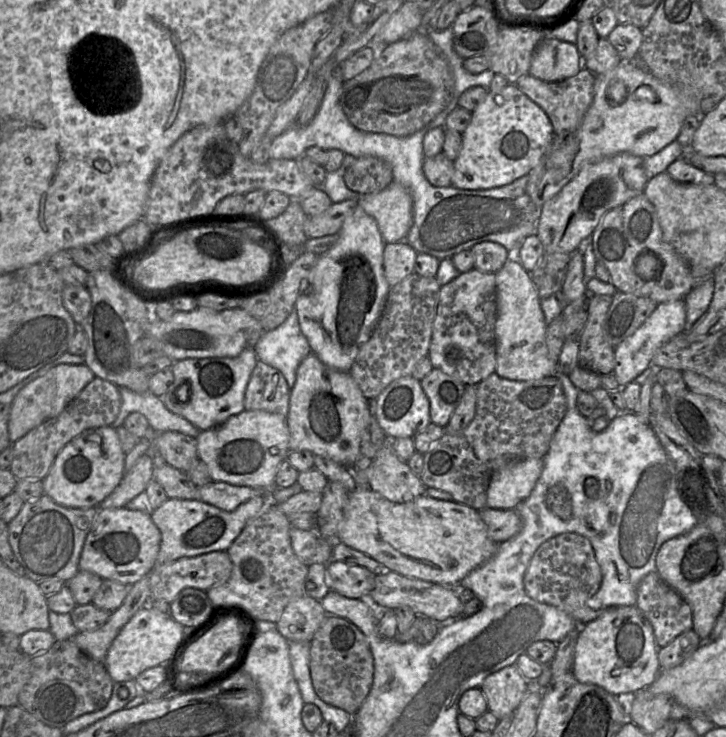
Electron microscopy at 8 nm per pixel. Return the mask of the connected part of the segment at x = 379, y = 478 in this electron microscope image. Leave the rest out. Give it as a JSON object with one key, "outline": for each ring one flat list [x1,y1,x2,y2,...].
{"outline":[[385,438,383,446,367,469,369,489,381,494,391,502,405,503,425,494,426,486,422,483,420,477,411,471,407,462,400,460,395,454,391,439,396,438]]}

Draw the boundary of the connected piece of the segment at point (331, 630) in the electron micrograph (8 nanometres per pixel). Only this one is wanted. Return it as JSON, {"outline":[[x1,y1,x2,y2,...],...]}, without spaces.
{"outline":[[327,615,311,641,310,672,315,692,325,703,354,715,367,698,374,677,374,659,363,632,345,618]]}

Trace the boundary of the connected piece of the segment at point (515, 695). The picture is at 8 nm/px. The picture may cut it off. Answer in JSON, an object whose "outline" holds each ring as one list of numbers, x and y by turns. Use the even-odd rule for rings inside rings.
{"outline":[[512,665,487,676,480,689,487,700,489,712,501,720,514,713,530,687,517,667]]}

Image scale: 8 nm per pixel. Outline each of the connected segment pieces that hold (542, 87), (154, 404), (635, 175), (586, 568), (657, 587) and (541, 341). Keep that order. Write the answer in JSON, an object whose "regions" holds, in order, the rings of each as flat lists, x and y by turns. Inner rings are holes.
{"regions":[[[582,67,575,76,560,82,545,82,528,74,521,77,516,86,546,113,556,138,566,136,579,128,593,101,595,76]],[[120,387,121,408,111,426,118,428,123,425,126,417,133,412,143,414,151,427,152,433,176,431,196,438,200,430,185,418,167,409,161,397,148,391,136,393,128,388]],[[619,153,585,164,571,181,543,204,540,210,537,236,543,244,544,251,570,255,583,246,583,240,593,233,606,212,644,193,649,181,644,162,643,157]],[[563,533,543,543,534,553,524,576,524,588,526,594,529,597,531,597,537,602,551,605,564,611,569,616,571,616,579,625,585,625,597,619,607,610,607,609,592,609,587,605,588,600,598,591,598,589,601,586,601,583,602,583,602,573,599,564,597,563,593,547,590,541,586,537,577,533]],[[657,571,647,574,639,583,635,606,651,624,655,642,659,648,666,646,678,635,693,627,693,614,690,605,660,577]],[[510,257,504,266,495,273,496,276,496,321,495,321,495,350,496,350,496,368,495,372,504,379,514,380,514,381,529,381,538,380,552,375,556,375,558,372,558,362,553,361,548,354,548,348,546,344,546,333,548,324,545,321,544,313,541,309,540,297,538,295,537,289,531,279,531,274,524,269,522,264,517,260,516,257]]]}

